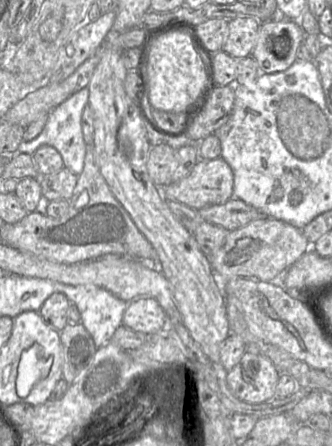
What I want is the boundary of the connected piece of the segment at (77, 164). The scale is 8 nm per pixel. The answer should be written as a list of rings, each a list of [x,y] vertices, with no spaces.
[[[85,87],[55,107],[49,112],[46,124],[41,133],[31,141],[21,141],[17,152],[33,155],[42,145],[52,146],[60,153],[64,167],[76,176],[80,175],[84,167],[86,155],[86,144],[82,132],[81,118],[84,107],[88,104],[88,97],[89,89]]]

